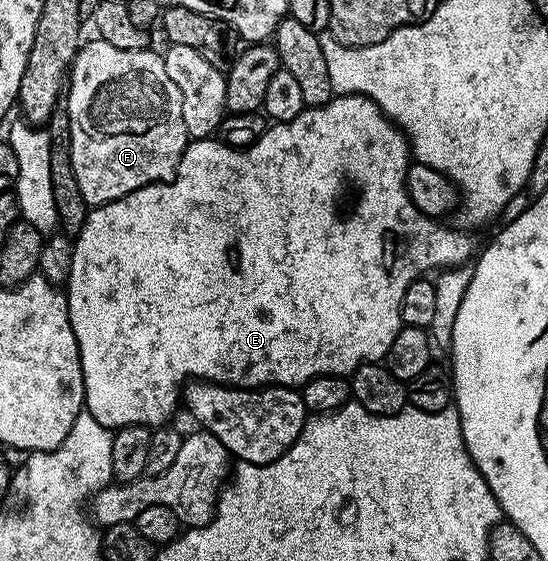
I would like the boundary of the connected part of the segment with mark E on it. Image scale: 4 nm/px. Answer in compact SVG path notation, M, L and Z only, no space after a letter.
M336 95L326 105L305 107L302 113L298 113L298 117L294 117L290 121L285 123L273 122L262 133L262 137L258 137L258 141L254 141L249 147L243 149L229 147L227 143L216 137L191 140L188 148L182 153L178 169L171 179L151 183L142 189L134 189L134 193L126 193L121 199L93 206L88 212L80 234L75 236L74 261L70 265L70 277L66 284L68 316L70 317L70 325L74 329L74 337L78 341L78 353L80 354L82 377L84 378L84 405L87 413L91 415L94 421L98 421L101 427L107 429L125 427L126 425L142 425L155 429L171 420L168 418L175 413L176 403L178 407L181 402L182 388L186 381L207 381L209 383L219 383L221 387L247 387L249 389L259 389L261 387L299 389L319 375L343 375L348 377L351 376L353 371L357 371L363 363L381 362L391 345L394 344L394 339L398 337L402 326L400 306L402 305L402 293L406 293L406 285L410 285L425 273L447 268L451 263L456 265L467 264L469 262L467 259L470 258L469 260L471 260L477 250L476 243L467 235L467 233L469 234L467 230L464 230L465 232L452 232L450 228L443 227L445 225L443 222L426 217L414 205L414 201L410 201L406 189L406 173L408 172L409 162L410 148L407 139L404 137L404 132L399 130L392 120L384 116L382 109L378 109L378 105L374 105L372 99L368 99L364 95Z

